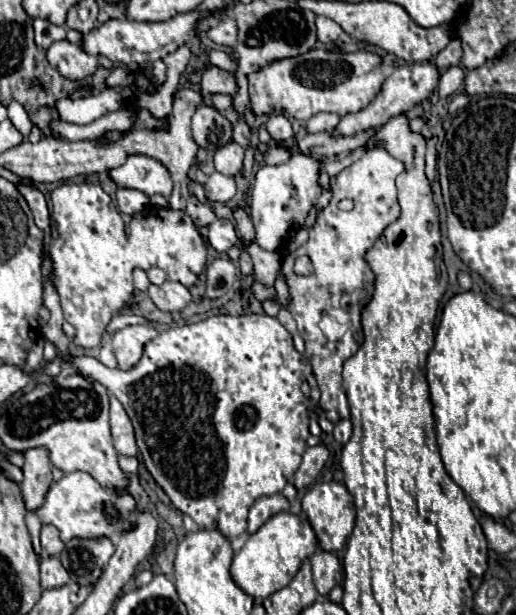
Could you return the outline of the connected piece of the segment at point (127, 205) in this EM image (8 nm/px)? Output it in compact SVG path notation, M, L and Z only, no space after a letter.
M118 188L116 192L116 202L118 202L118 210L122 214L136 214L140 210L144 210L148 206L148 196L144 192L138 190L130 190L130 188Z

